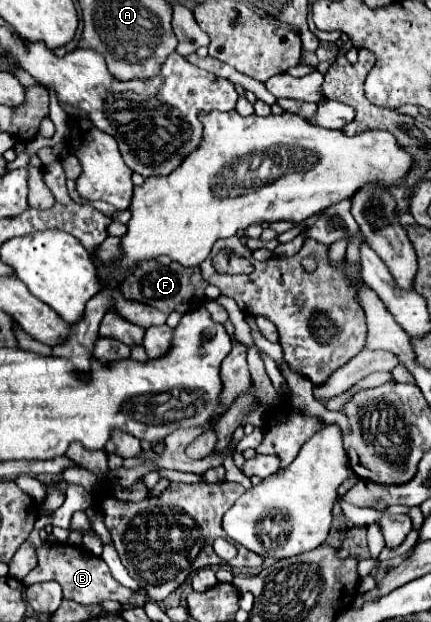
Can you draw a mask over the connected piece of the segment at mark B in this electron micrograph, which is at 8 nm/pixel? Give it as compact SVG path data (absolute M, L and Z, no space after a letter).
M42 543L38 549L38 567L32 569L24 579L22 583L28 587L28 585L34 585L38 581L56 581L62 585L62 593L64 593L64 599L72 599L80 605L92 605L92 603L100 603L104 599L114 599L118 603L126 603L134 591L128 589L128 587L122 587L110 573L108 565L104 563L104 559L92 555L88 549L84 547L72 547L70 543Z

